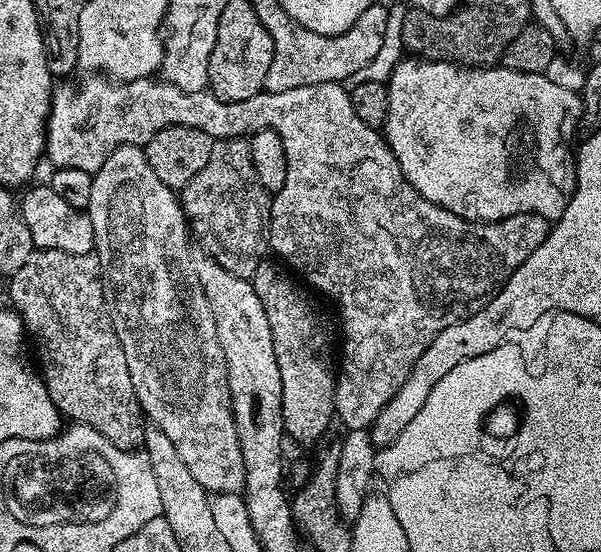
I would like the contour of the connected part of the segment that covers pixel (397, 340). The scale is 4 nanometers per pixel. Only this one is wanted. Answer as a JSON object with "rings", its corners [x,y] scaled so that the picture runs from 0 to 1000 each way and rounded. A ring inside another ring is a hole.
{"rings":[[[145,139],[145,145],[131,159],[125,159],[118,147],[100,150],[105,152],[100,158],[97,152],[85,174],[85,208],[78,216],[75,281],[80,290],[85,286],[83,301],[87,304],[141,306],[156,313],[168,306],[168,299],[175,299],[178,286],[201,263],[221,263],[223,266],[241,263],[255,246],[268,241],[268,234],[288,226],[326,230],[348,241],[356,254],[416,248],[426,237],[441,234],[454,234],[461,241],[461,248],[468,248],[468,263],[474,263],[478,312],[474,313],[474,335],[468,335],[468,342],[456,348],[451,364],[448,447],[456,460],[459,455],[466,462],[463,467],[493,500],[504,498],[502,511],[506,514],[511,511],[514,518],[526,520],[534,533],[546,534],[557,547],[559,560],[564,562],[564,585],[571,591],[571,643],[567,636],[567,649],[561,658],[557,752],[562,764],[566,759],[572,766],[572,775],[577,781],[611,781],[634,748],[634,741],[641,741],[641,734],[647,734],[647,726],[657,717],[661,705],[667,705],[667,697],[674,697],[687,661],[697,652],[700,639],[707,639],[707,632],[714,632],[720,611],[727,611],[727,603],[747,596],[747,589],[777,578],[799,553],[812,549],[840,518],[847,502],[854,502],[857,489],[877,471],[880,458],[887,458],[887,451],[894,451],[894,444],[900,444],[900,437],[907,437],[913,417],[912,399],[900,395],[899,389],[855,389],[830,397],[824,404],[800,404],[760,393],[754,386],[747,386],[747,379],[729,375],[720,364],[700,357],[700,350],[694,350],[694,342],[687,342],[687,335],[681,335],[674,313],[667,313],[667,299],[657,279],[651,275],[642,250],[626,232],[607,226],[607,219],[601,219],[601,212],[594,212],[594,205],[587,205],[584,167],[571,150],[501,154],[501,161],[474,161],[473,165],[439,161],[421,176],[408,176],[408,183],[368,183],[359,172],[353,172],[349,163],[308,168],[308,161],[295,161],[295,154],[273,150],[265,139],[210,147],[180,147],[171,139]]]}

